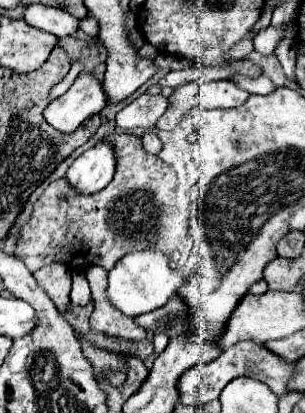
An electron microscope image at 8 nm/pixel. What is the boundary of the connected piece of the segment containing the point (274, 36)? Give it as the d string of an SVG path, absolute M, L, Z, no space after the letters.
M283 24L281 26L269 26L255 36L255 50L263 56L269 56L269 54L275 52L275 48L283 40L283 36L285 36L285 26Z

